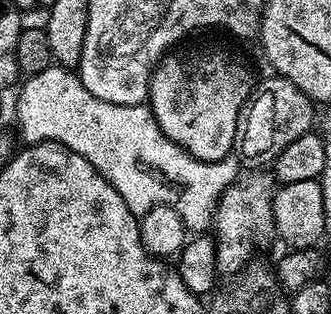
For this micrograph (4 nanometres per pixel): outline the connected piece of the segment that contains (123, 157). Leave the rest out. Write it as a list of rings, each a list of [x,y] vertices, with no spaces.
[[[55,63],[24,83],[17,97],[17,125],[26,146],[54,141],[83,155],[123,195],[123,203],[135,214],[144,215],[165,206],[177,212],[186,230],[205,231],[214,224],[218,199],[239,176],[236,156],[219,162],[193,158],[165,137],[148,104],[116,105],[95,99],[83,87],[80,76],[63,65]]]

